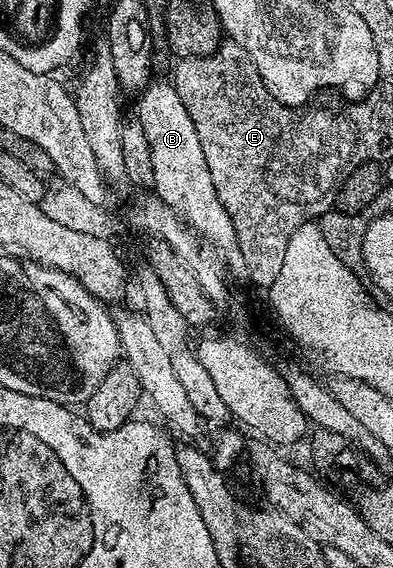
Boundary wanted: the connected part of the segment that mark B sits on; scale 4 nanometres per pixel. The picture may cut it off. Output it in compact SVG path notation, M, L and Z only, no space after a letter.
M151 82L139 94L138 112L136 118L145 130L146 141L150 144L150 153L154 166L154 193L164 204L172 209L188 224L189 227L205 242L208 242L225 260L225 264L233 270L243 270L244 255L240 251L239 235L234 229L233 219L228 213L228 208L218 197L217 189L214 188L214 179L210 174L210 167L206 162L206 155L202 152L199 144L197 129L190 118L190 113L182 104L182 99L173 85L169 82Z

